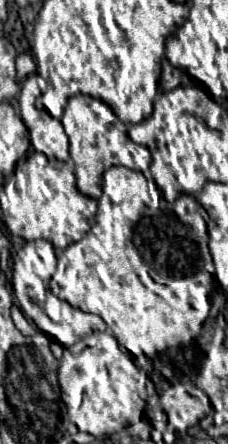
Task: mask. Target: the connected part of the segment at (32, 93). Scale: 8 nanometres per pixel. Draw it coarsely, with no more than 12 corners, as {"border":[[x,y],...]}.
{"border":[[37,75],[19,93],[35,151],[49,160],[69,159],[69,137],[59,119],[37,109]]}

